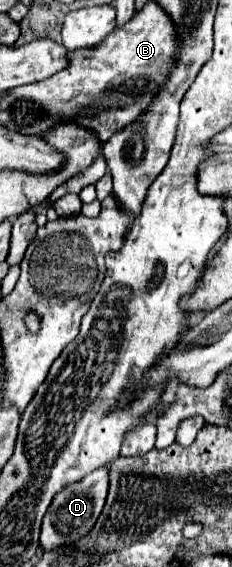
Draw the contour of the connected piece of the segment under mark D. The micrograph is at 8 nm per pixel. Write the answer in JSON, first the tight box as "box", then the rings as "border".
{"box":[41,464,109,550],"border":[[[109,464],[99,466],[91,474],[83,476],[83,480],[73,482],[69,486],[65,486],[61,492],[57,492],[43,516],[41,546],[45,550],[57,550],[63,544],[73,544],[79,538],[87,536],[103,510],[103,504],[107,498],[107,488],[109,488]]]}

